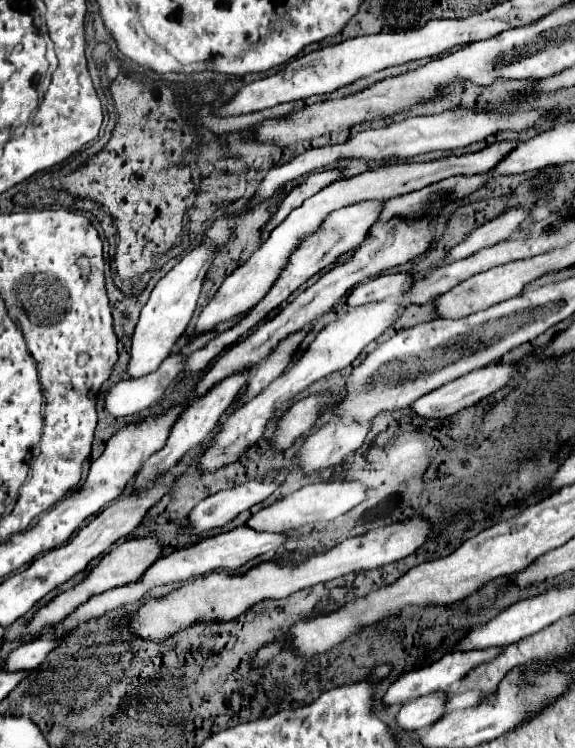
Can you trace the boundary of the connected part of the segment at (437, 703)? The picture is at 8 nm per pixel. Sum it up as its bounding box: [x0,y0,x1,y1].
[395,692,445,732]

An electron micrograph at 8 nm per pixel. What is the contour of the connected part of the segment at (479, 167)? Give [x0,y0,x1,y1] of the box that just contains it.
[189,140,519,342]

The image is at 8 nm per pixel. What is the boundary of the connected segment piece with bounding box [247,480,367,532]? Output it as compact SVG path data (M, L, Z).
M329 480L329 482L313 482L303 486L301 490L289 494L287 498L259 510L257 514L251 516L247 526L255 530L273 530L273 532L287 532L295 530L305 522L315 522L315 520L335 520L355 506L359 506L363 500L367 500L367 486L359 480Z

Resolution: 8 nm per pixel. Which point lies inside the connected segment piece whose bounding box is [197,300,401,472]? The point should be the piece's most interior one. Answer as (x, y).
(341, 341)

